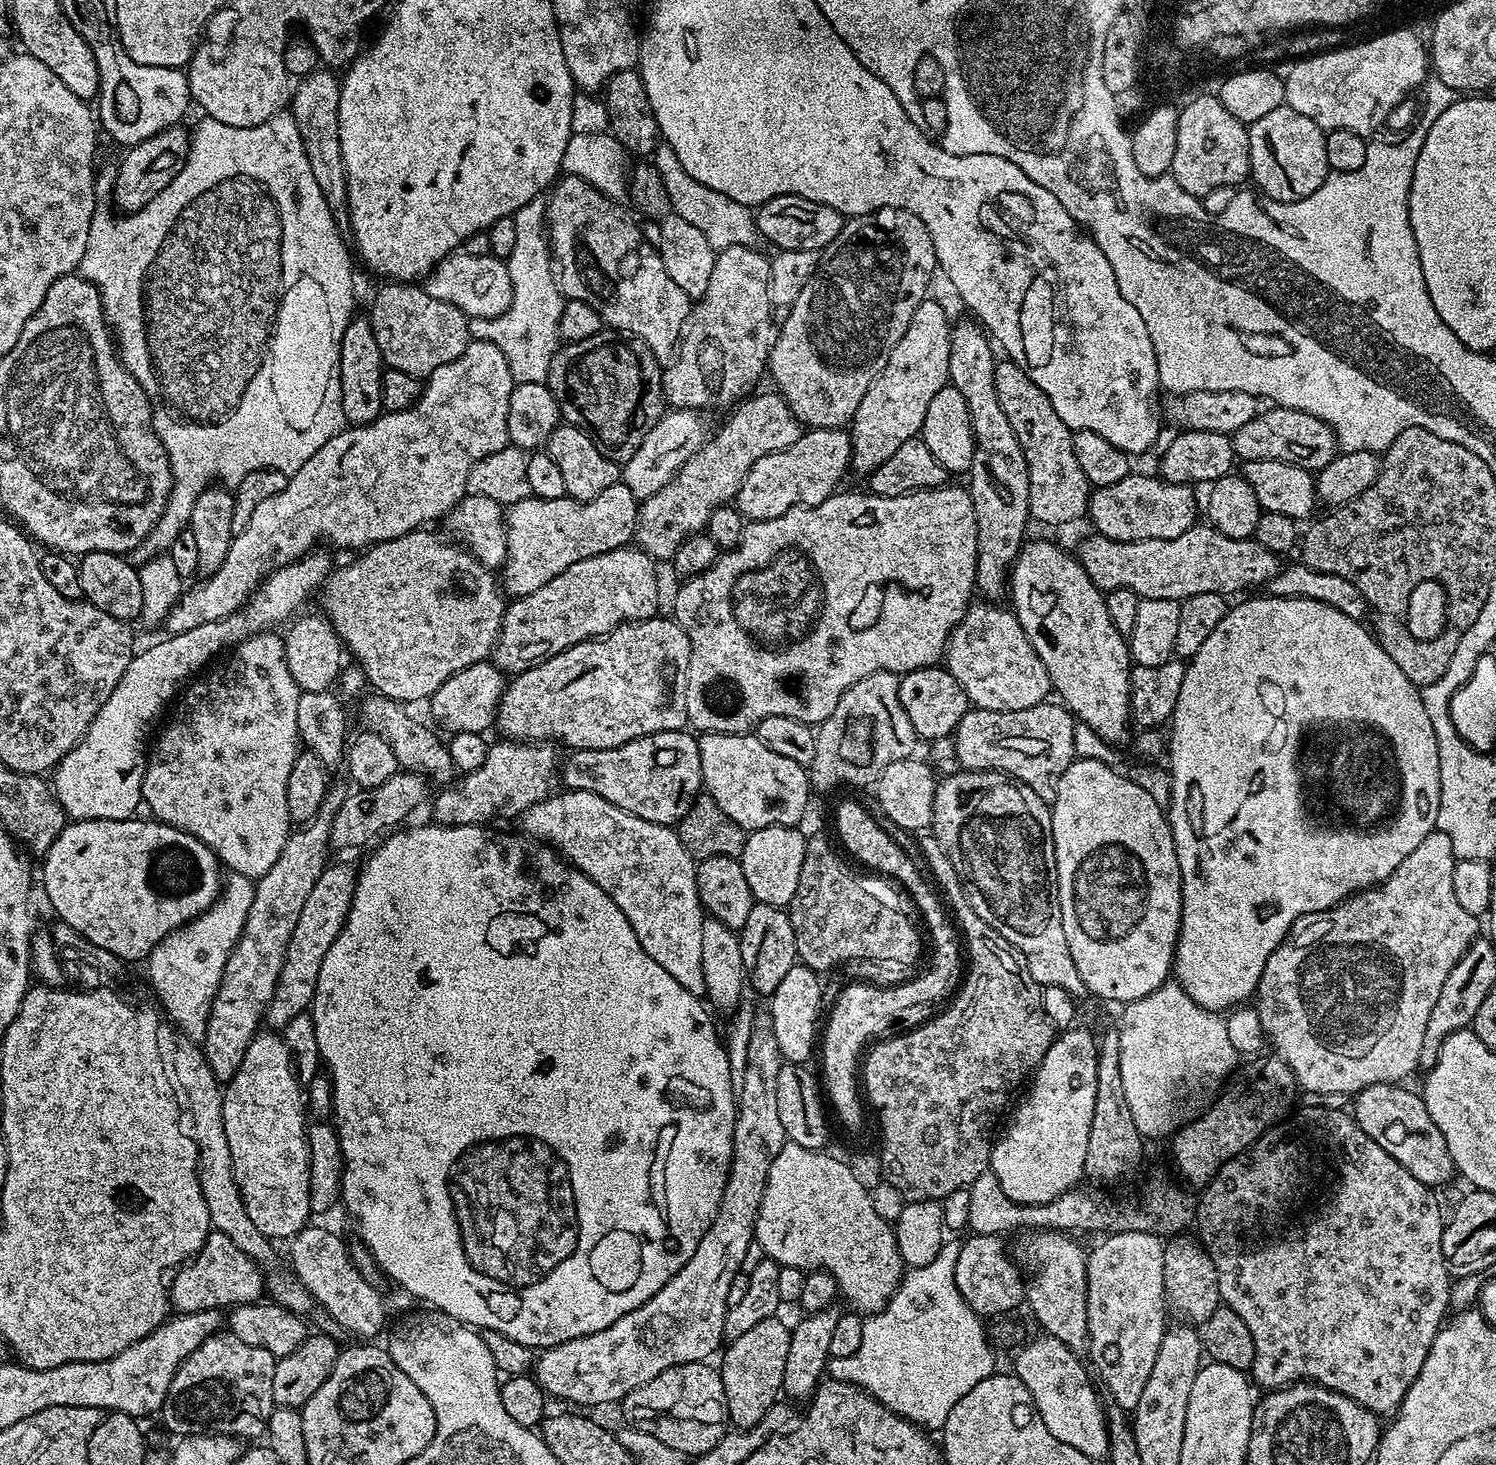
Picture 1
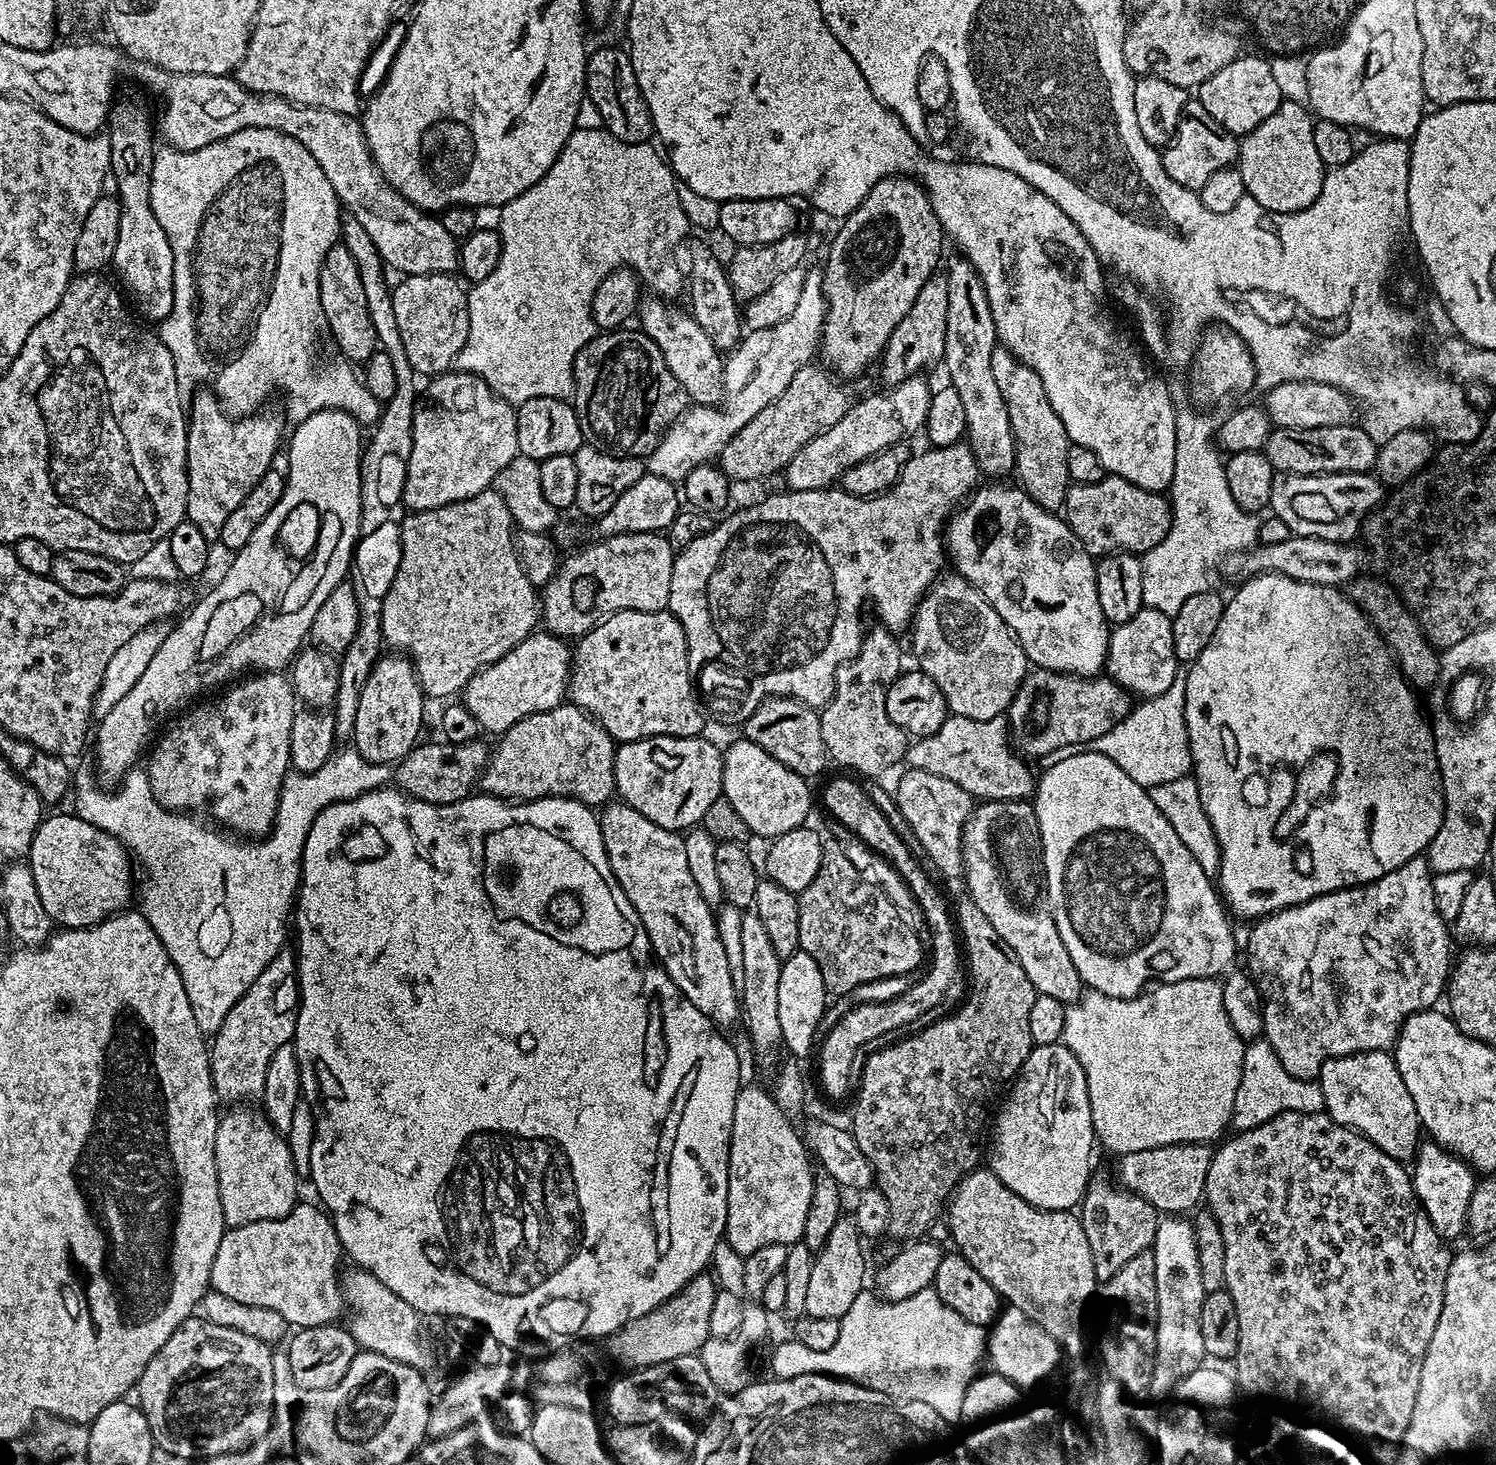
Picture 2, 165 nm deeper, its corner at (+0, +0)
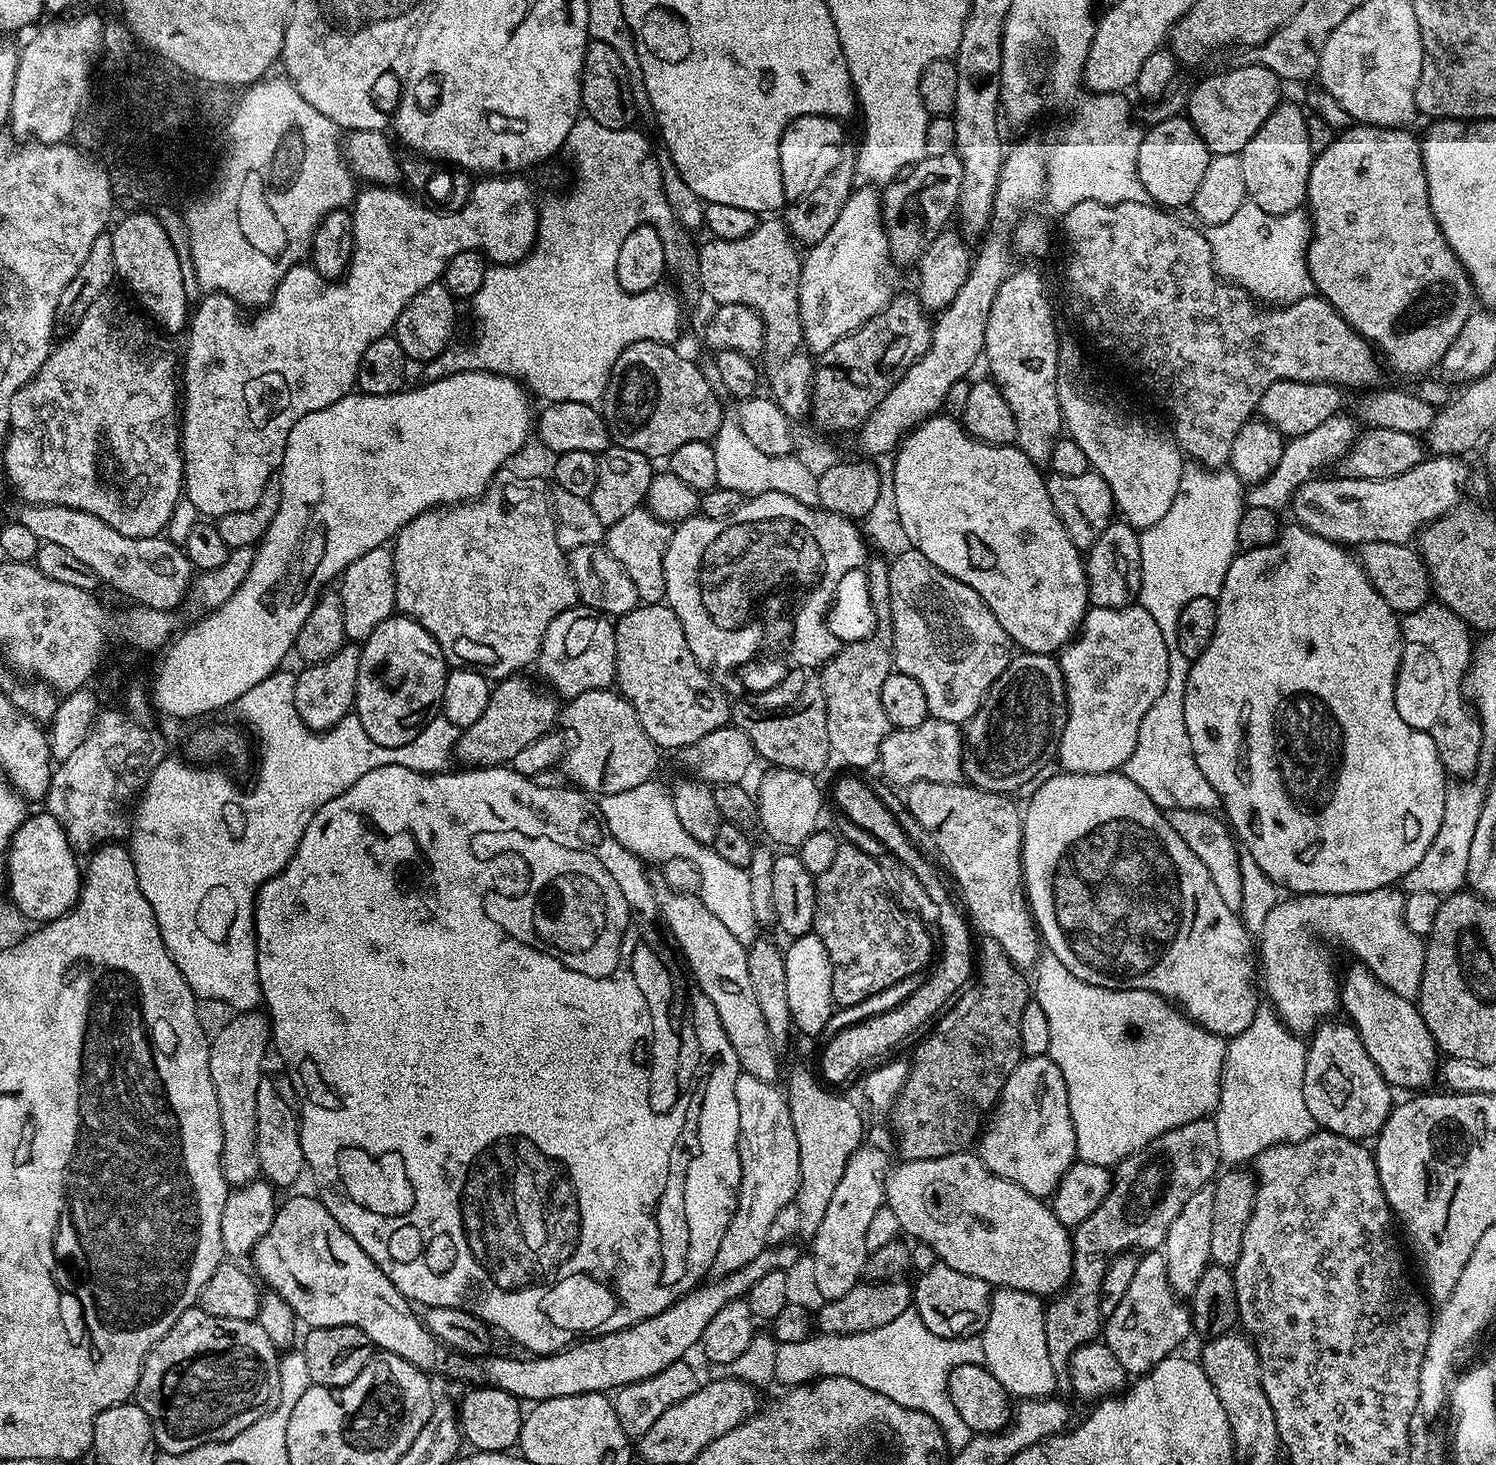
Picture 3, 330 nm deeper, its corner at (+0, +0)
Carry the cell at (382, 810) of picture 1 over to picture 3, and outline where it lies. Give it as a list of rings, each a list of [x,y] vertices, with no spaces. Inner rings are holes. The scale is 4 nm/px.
[[[517,674],[514,676],[509,676],[507,680],[501,680],[499,683],[492,688],[492,693],[490,694],[490,702],[486,702],[486,710],[482,714],[482,718],[478,718],[478,722],[474,722],[474,726],[470,726],[469,728],[463,729],[460,734],[460,743],[458,745],[458,760],[460,756],[460,760],[462,763],[461,765],[464,766],[479,766],[482,768],[491,768],[493,766],[508,766],[511,765],[512,759],[514,758],[515,754],[521,753],[526,746],[530,743],[534,742],[535,739],[539,738],[542,735],[546,735],[549,732],[553,731],[554,725],[552,724],[555,722],[557,723],[558,720],[558,704],[556,708],[556,703],[558,703],[557,697],[553,695],[551,691],[543,690],[544,692],[539,692],[538,689],[532,688],[532,684],[528,680],[523,680],[525,677],[523,675]]]

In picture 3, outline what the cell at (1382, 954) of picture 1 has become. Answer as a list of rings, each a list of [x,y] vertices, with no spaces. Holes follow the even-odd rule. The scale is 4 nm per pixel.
[[[1389,886],[1387,888],[1379,888],[1378,890],[1366,890],[1365,892],[1355,892],[1354,894],[1296,894],[1292,900],[1281,899],[1275,906],[1274,910],[1270,910],[1270,914],[1266,914],[1266,922],[1262,926],[1262,930],[1258,934],[1258,964],[1264,967],[1264,984],[1262,980],[1262,988],[1268,991],[1266,996],[1267,1003],[1271,1004],[1274,1011],[1280,1016],[1280,1021],[1286,1025],[1290,1031],[1297,1034],[1311,1034],[1316,1031],[1318,1025],[1332,1011],[1337,1011],[1340,1003],[1340,984],[1338,983],[1338,972],[1332,969],[1332,960],[1326,953],[1320,949],[1320,944],[1315,940],[1315,936],[1325,936],[1328,940],[1337,940],[1342,947],[1348,952],[1356,955],[1355,959],[1364,967],[1369,968],[1380,981],[1383,982],[1390,990],[1394,990],[1394,994],[1398,994],[1402,998],[1415,1001],[1420,994],[1422,986],[1422,970],[1424,969],[1424,945],[1425,941],[1418,934],[1414,934],[1414,930],[1410,930],[1410,926],[1406,926],[1406,918],[1404,917],[1404,898],[1405,893],[1399,887]]]

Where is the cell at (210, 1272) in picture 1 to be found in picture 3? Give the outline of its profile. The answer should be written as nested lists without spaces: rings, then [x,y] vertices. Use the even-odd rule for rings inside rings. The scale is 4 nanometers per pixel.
[[[315,1195],[292,1196],[285,1204],[283,1201],[277,1207],[274,1222],[270,1230],[266,1230],[266,1234],[254,1246],[250,1253],[250,1261],[252,1260],[251,1267],[255,1275],[261,1281],[264,1279],[268,1283],[267,1287],[278,1293],[292,1307],[297,1321],[304,1323],[305,1320],[308,1328],[355,1326],[358,1330],[362,1330],[362,1334],[366,1334],[366,1338],[370,1338],[370,1342],[377,1349],[393,1352],[398,1358],[410,1362],[415,1368],[421,1368],[426,1373],[435,1374],[439,1368],[444,1368],[448,1364],[448,1372],[456,1380],[469,1380],[469,1385],[472,1386],[488,1385],[501,1388],[521,1402],[539,1402],[583,1392],[608,1394],[617,1388],[625,1388],[627,1384],[642,1382],[666,1370],[666,1366],[685,1359],[689,1355],[687,1352],[699,1345],[706,1326],[710,1326],[710,1318],[714,1318],[714,1314],[718,1314],[722,1306],[726,1306],[731,1300],[747,1297],[750,1286],[754,1286],[754,1282],[759,1282],[764,1275],[792,1270],[800,1260],[800,1252],[795,1248],[796,1246],[795,1243],[789,1242],[761,1247],[758,1258],[750,1258],[746,1266],[725,1276],[701,1283],[675,1300],[666,1310],[637,1324],[631,1324],[628,1328],[607,1332],[605,1336],[593,1335],[591,1338],[581,1339],[558,1352],[524,1358],[528,1360],[511,1360],[508,1356],[493,1355],[483,1362],[459,1354],[450,1355],[449,1349],[428,1333],[418,1312],[415,1312],[417,1309],[398,1290],[398,1286],[394,1286],[394,1282],[390,1282],[390,1278],[386,1278],[386,1274],[378,1270],[370,1254],[366,1254],[362,1246],[358,1246],[358,1242],[354,1242],[354,1238],[350,1238],[350,1234],[346,1234],[342,1226],[338,1226],[334,1214],[330,1214],[330,1210],[326,1210],[324,1203]]]

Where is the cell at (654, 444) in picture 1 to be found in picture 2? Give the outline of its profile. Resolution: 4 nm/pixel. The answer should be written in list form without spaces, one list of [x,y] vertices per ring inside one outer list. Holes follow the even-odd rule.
[[[809,271],[804,278],[804,289],[802,295],[798,297],[798,306],[794,309],[794,314],[790,314],[790,318],[786,318],[786,322],[778,322],[778,326],[770,326],[766,330],[758,330],[757,332],[749,331],[747,335],[741,339],[740,343],[727,353],[724,360],[724,398],[722,403],[717,406],[714,404],[697,404],[685,408],[684,413],[680,415],[675,422],[664,432],[664,436],[658,442],[658,446],[653,452],[649,452],[646,457],[646,468],[649,473],[658,478],[666,478],[673,482],[682,482],[686,478],[686,474],[690,474],[690,470],[694,470],[694,466],[699,464],[707,464],[719,453],[721,448],[726,446],[726,442],[730,438],[734,438],[734,434],[738,434],[738,430],[742,430],[742,426],[746,426],[746,422],[750,422],[750,418],[754,418],[754,414],[758,414],[758,410],[766,410],[766,406],[770,406],[770,402],[774,402],[774,398],[778,398],[778,394],[782,394],[790,386],[790,378],[794,378],[794,374],[798,374],[798,370],[802,370],[802,366],[813,363],[814,357],[817,355],[820,347],[820,335],[824,329],[824,319],[828,313],[828,297],[824,295],[824,281],[819,271]]]

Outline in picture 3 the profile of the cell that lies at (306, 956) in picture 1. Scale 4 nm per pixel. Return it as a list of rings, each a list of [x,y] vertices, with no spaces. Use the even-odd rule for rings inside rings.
[[[263,1011],[233,1015],[233,1020],[208,1045],[210,1078],[218,1094],[218,1118],[222,1128],[220,1169],[232,1188],[251,1184],[261,1175],[255,1134],[258,1133],[257,1090],[264,1071],[264,1051],[270,1048],[270,1021]]]

